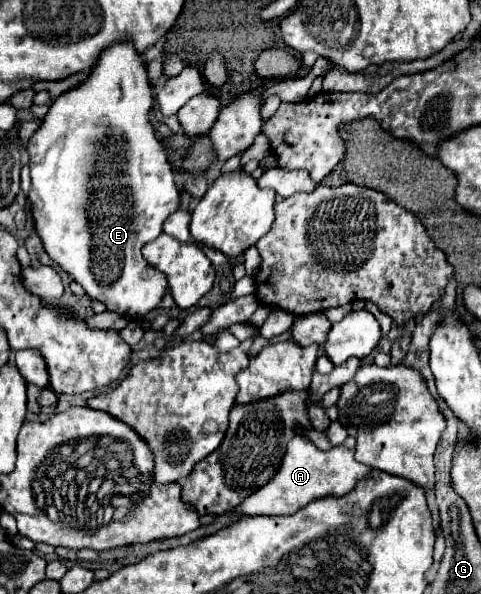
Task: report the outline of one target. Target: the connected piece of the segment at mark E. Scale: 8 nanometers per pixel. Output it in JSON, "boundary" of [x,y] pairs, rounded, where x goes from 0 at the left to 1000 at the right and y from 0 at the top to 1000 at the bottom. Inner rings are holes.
{"boundary":[[[245,67],[204,94],[187,128],[170,141],[108,172],[87,212],[58,236],[67,296],[58,337],[91,421],[191,505],[208,505],[220,512],[220,522],[270,535],[312,529],[349,492],[349,468],[328,451],[316,451],[291,421],[337,394],[337,377],[370,354],[374,333],[358,276],[312,209],[312,182],[316,158],[304,104],[291,88],[279,84],[274,67]],[[220,263],[249,263],[249,269],[220,269]],[[191,343],[241,343],[241,354],[229,350],[229,357],[208,367],[208,357]]]}

